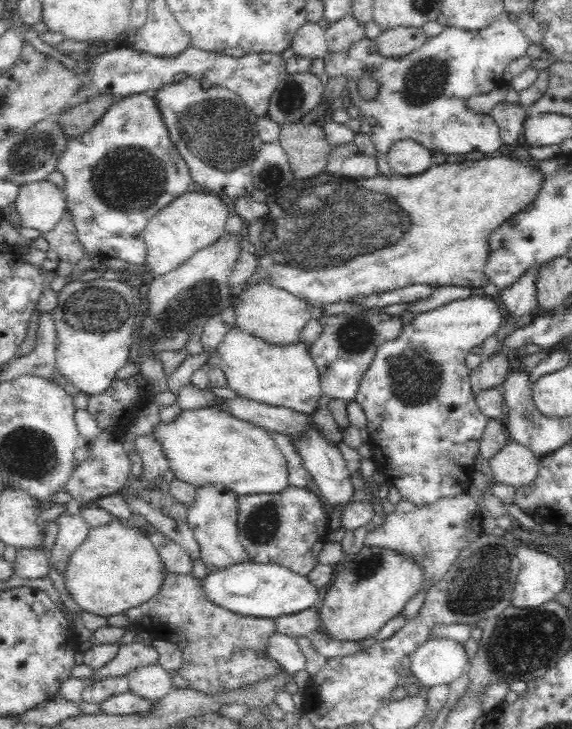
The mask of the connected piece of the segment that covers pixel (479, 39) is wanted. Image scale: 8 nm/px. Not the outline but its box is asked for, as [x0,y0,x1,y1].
[324,12,530,155]

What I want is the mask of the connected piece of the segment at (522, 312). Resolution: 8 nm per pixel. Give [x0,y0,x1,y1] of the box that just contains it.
[499,264,542,321]

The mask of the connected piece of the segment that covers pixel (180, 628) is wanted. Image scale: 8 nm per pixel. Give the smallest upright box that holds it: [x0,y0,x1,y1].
[123,571,283,694]

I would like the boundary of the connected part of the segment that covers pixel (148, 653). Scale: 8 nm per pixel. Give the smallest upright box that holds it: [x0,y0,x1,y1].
[85,641,158,682]

